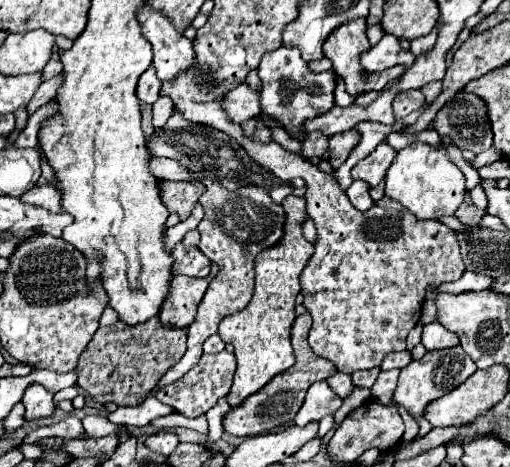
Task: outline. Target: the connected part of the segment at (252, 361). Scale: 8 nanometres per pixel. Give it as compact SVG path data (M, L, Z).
M288 196L284 208L288 216L288 222L284 226L284 240L280 240L276 248L266 248L264 252L260 252L260 258L256 258L256 288L248 308L220 322L218 334L224 342L230 342L234 346L234 356L238 362L234 384L230 388L230 394L226 396L230 408L240 406L248 396L266 386L276 374L294 366L290 344L290 328L296 318L294 302L300 294L300 274L314 254L314 246L302 234L302 224L308 218L306 198Z

